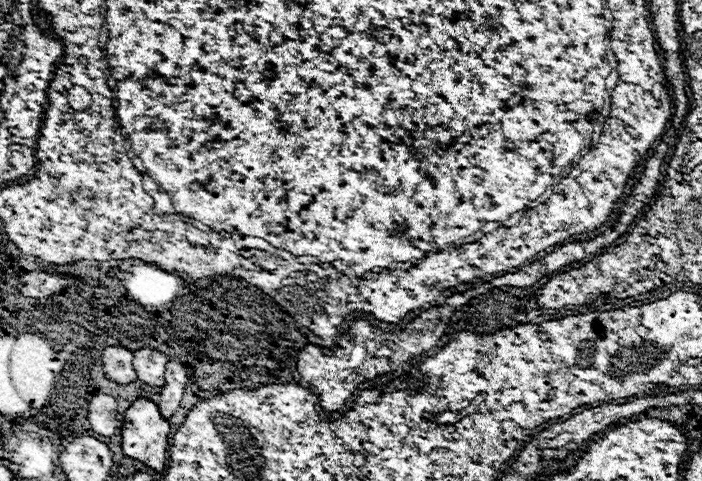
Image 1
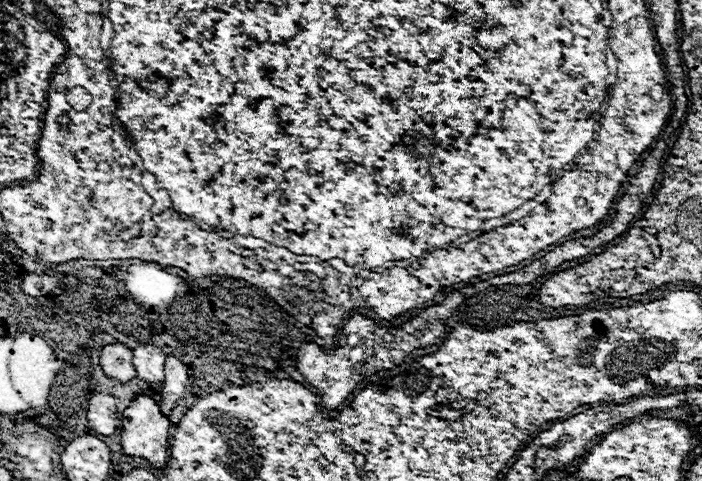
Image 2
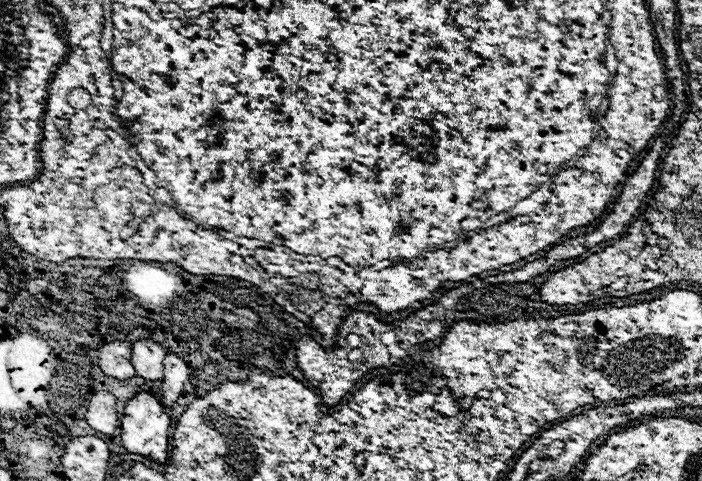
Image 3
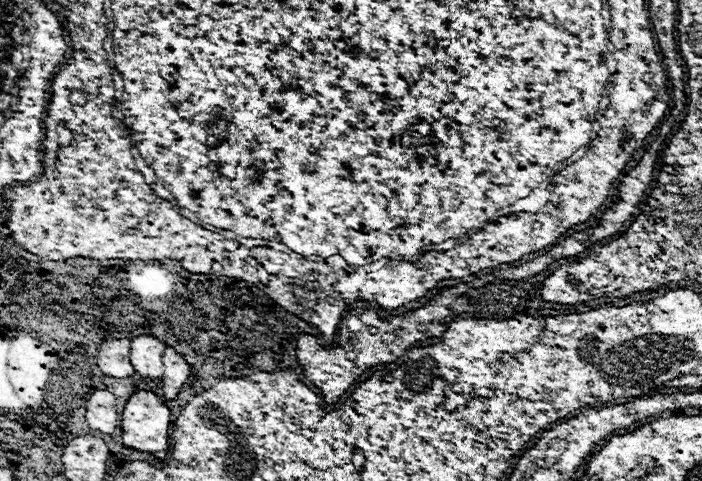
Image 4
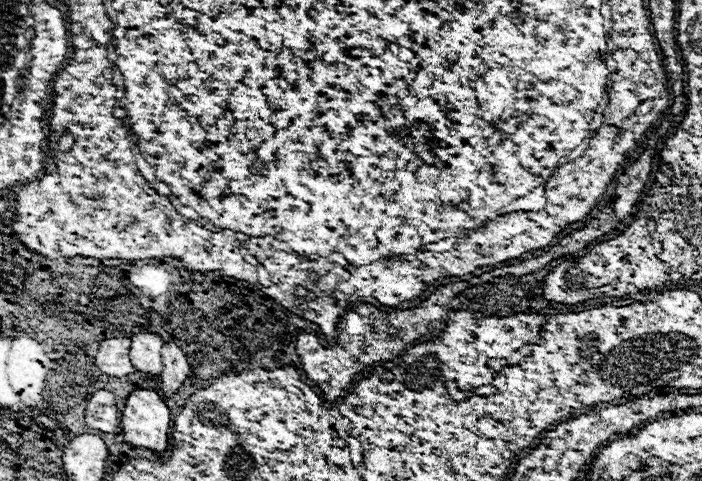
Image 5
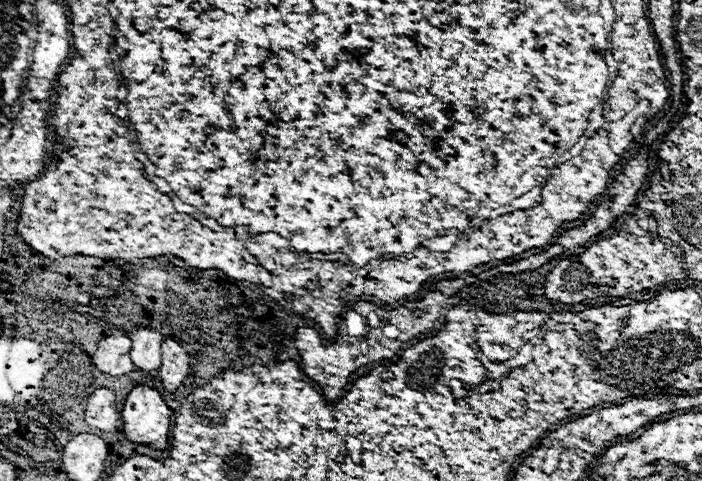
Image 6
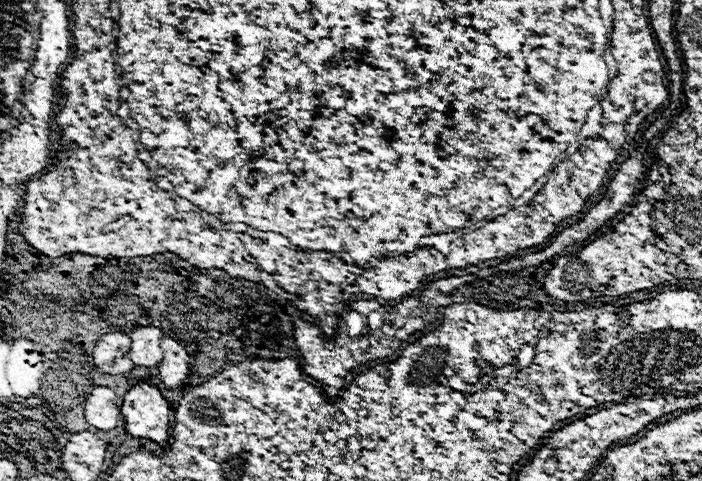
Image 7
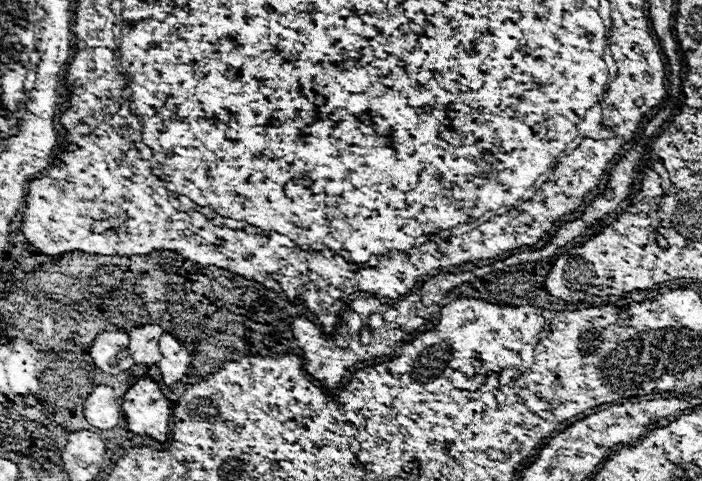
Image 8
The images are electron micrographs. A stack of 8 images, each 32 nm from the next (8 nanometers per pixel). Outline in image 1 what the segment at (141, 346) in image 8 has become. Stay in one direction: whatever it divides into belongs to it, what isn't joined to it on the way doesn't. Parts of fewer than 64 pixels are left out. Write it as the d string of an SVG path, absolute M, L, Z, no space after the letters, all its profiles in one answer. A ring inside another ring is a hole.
M140 348L134 352L134 370L138 374L138 380L152 386L162 388L166 384L164 372L166 372L168 358L152 348Z

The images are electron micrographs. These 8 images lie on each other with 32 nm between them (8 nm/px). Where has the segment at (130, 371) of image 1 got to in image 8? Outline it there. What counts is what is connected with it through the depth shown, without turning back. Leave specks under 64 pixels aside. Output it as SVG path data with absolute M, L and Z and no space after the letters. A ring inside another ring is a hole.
M100 332L92 344L90 356L102 372L122 374L134 366L128 352L130 338L126 332Z

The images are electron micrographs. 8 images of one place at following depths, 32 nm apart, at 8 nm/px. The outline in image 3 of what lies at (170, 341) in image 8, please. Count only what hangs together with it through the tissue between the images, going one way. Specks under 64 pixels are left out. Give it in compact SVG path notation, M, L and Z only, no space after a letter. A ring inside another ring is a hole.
M168 352L164 358L164 380L162 380L162 406L166 410L182 396L184 382L190 378L190 366L176 354Z

